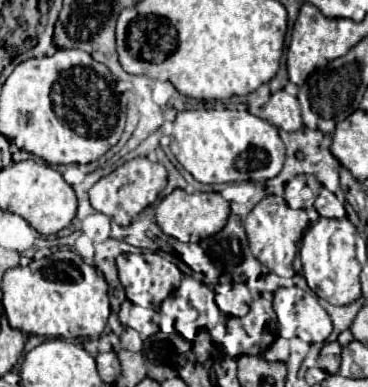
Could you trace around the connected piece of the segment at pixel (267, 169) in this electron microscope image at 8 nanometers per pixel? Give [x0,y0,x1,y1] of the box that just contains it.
[171,109,285,183]

